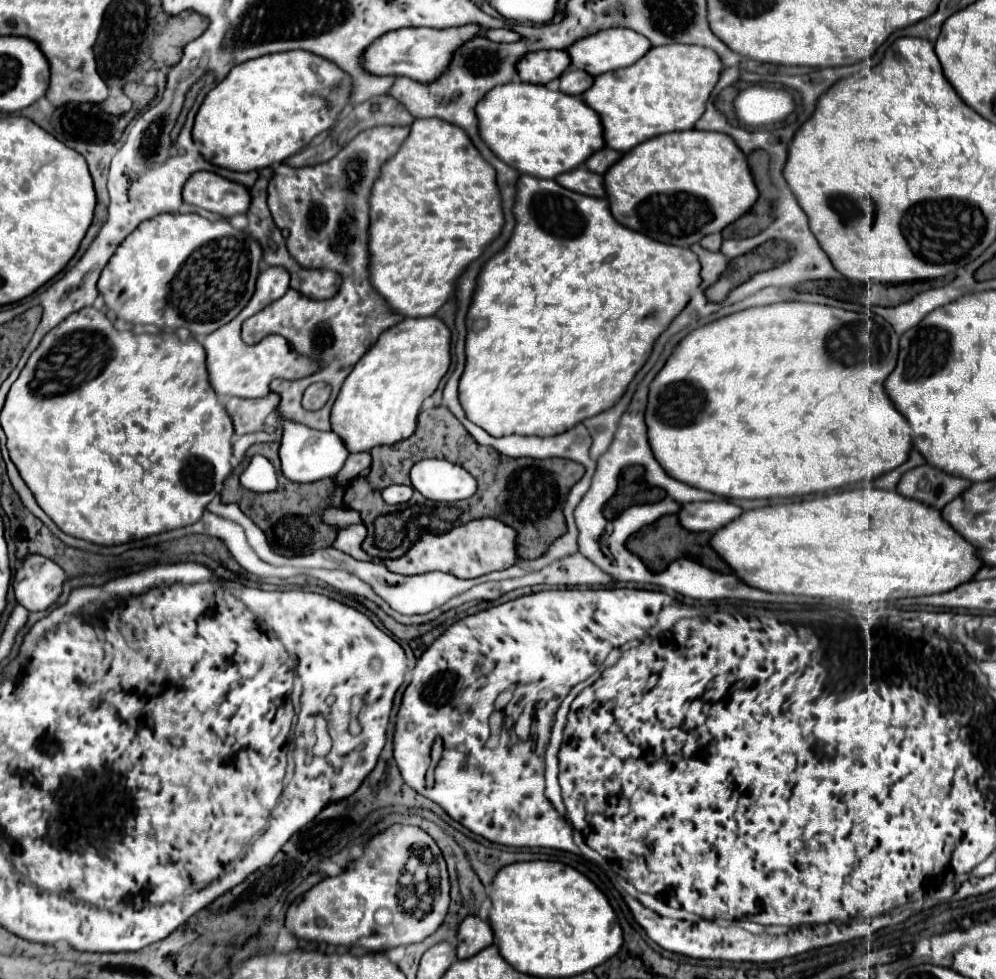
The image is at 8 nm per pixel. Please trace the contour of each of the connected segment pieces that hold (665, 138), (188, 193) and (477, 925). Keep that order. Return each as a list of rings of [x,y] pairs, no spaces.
[[[684,130],[654,136],[652,140],[646,140],[624,152],[602,178],[610,202],[610,212],[620,224],[648,234],[654,240],[678,246],[682,244],[684,248],[700,242],[704,234],[720,232],[730,222],[738,220],[744,212],[752,208],[758,198],[758,190],[754,186],[746,156],[740,152],[730,136],[720,132]]]
[[[212,172],[192,174],[192,178],[184,184],[182,198],[186,204],[220,214],[222,218],[244,214],[250,206],[248,188]]]
[[[466,916],[458,930],[458,958],[470,958],[482,948],[490,946],[494,940],[494,932],[488,922],[480,920],[478,916]]]

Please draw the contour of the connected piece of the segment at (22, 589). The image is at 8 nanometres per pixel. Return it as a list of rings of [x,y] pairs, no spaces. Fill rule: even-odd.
[[[34,554],[24,560],[12,586],[20,606],[28,612],[44,612],[60,598],[64,580],[66,574],[56,562]]]

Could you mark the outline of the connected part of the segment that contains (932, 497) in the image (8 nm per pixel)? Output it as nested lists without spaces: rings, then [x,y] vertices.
[[[922,464],[902,476],[896,492],[940,510],[944,502],[950,502],[952,498],[956,498],[956,494],[960,494],[960,490],[966,490],[968,486],[970,482],[964,478],[956,478],[944,474],[942,470],[936,470],[934,466]]]

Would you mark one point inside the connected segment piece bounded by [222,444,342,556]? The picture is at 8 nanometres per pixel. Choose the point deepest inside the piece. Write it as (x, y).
(290, 517)

